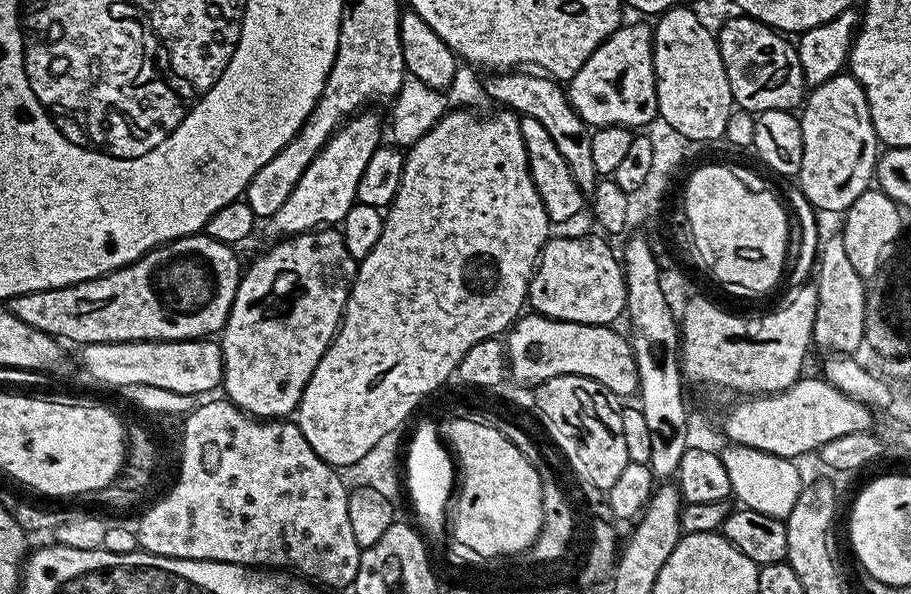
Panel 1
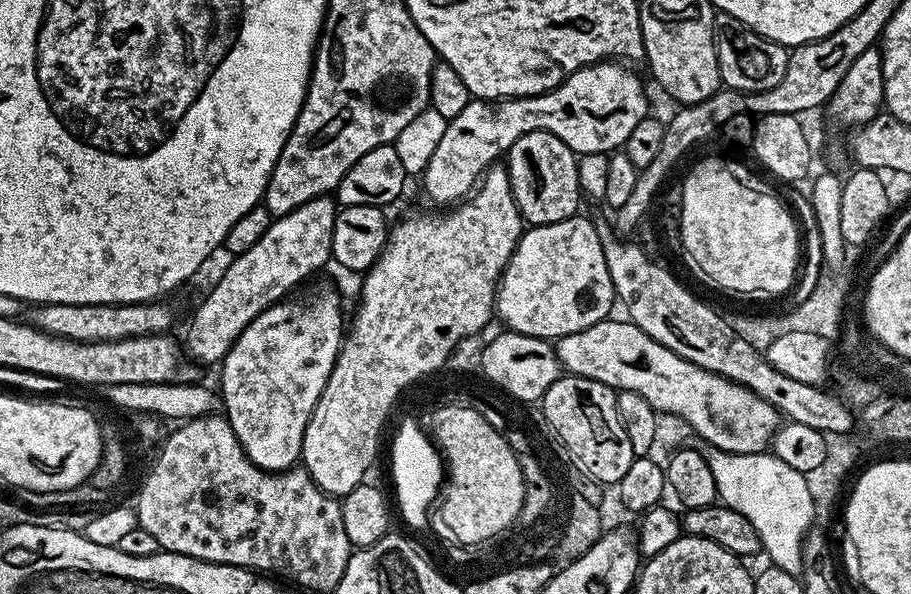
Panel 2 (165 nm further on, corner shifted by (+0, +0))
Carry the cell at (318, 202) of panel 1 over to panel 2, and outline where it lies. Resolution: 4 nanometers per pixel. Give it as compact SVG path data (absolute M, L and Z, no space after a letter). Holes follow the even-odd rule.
M331 195L319 196L318 198L310 198L310 202L302 202L302 206L298 206L298 210L290 210L290 214L285 216L277 216L272 221L270 230L266 230L266 234L262 234L262 238L258 238L258 242L254 242L254 246L250 246L250 250L246 250L246 254L238 254L231 257L227 262L228 269L221 274L216 280L216 285L209 290L204 296L204 301L196 308L196 313L192 316L192 325L188 328L188 348L186 344L186 352L193 361L199 362L201 365L213 364L219 365L223 361L224 356L234 346L234 342L242 334L242 330L246 330L246 326L250 326L250 322L254 322L254 318L258 318L258 314L262 314L262 310L266 310L272 304L279 304L281 300L289 295L291 288L296 288L303 282L307 276L312 276L324 263L332 260L332 243L334 242L334 218L338 211L338 205Z

